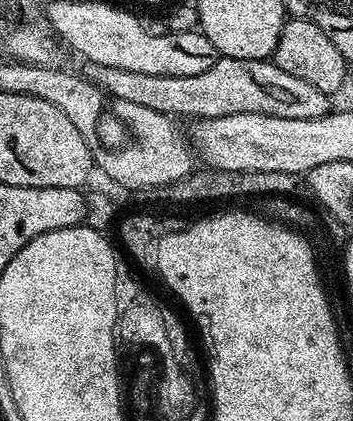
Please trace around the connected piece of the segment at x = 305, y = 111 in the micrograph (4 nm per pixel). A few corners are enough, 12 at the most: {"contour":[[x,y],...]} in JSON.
{"contour":[[265,59],[165,77],[88,66],[112,100],[180,120],[320,119],[332,96]]}

